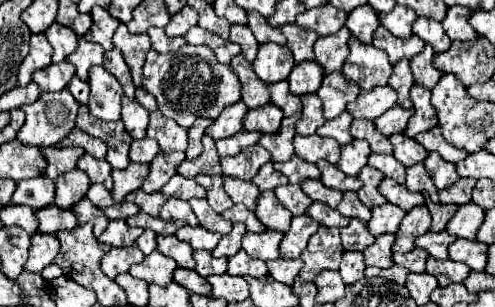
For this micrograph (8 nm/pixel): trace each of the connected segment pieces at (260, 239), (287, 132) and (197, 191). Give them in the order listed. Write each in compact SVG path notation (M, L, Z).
M267 229L263 233L245 233L243 235L243 249L249 257L269 261L279 257L279 243L283 239L283 233Z
M301 113L285 117L277 133L261 135L259 143L271 153L273 161L289 161L295 155L295 151L293 151L293 137L295 137L295 121L299 117L301 117Z
M179 173L173 175L173 179L169 179L169 183L161 189L161 193L181 201L189 201L193 197L205 197L205 189L195 179L181 177Z

